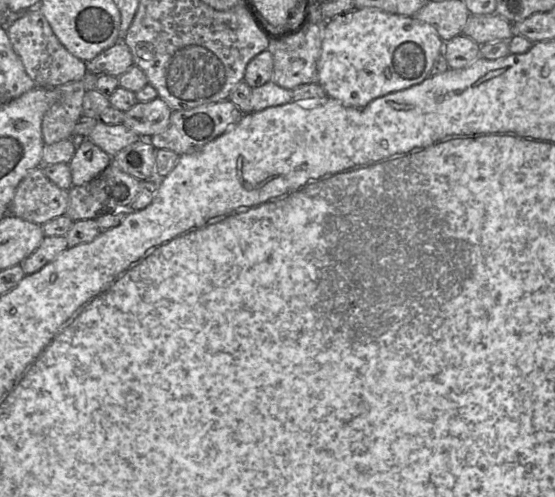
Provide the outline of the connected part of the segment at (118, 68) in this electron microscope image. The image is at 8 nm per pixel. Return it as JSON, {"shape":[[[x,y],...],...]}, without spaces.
{"shape":[[[118,40],[113,46],[86,62],[86,69],[89,74],[95,76],[119,77],[133,65],[133,57],[129,47],[124,43],[124,40]]]}

